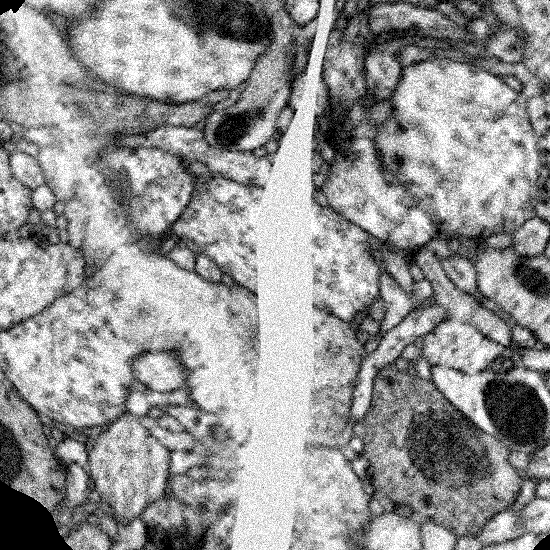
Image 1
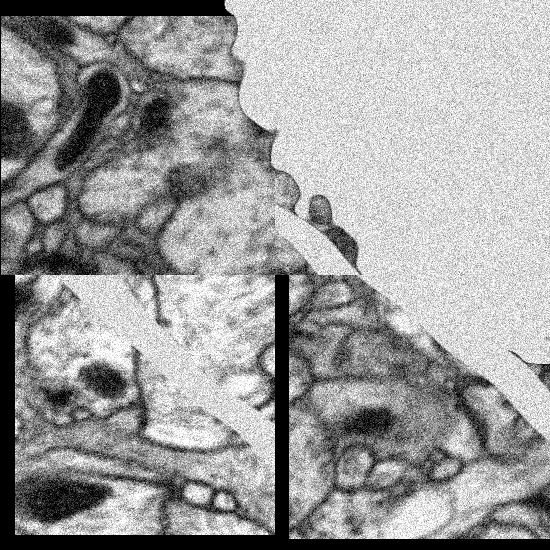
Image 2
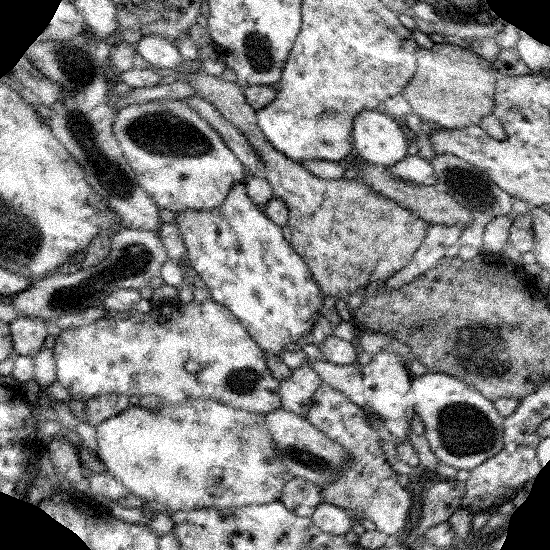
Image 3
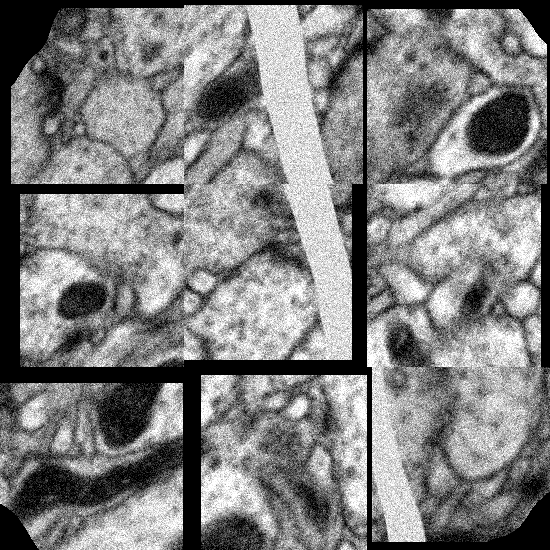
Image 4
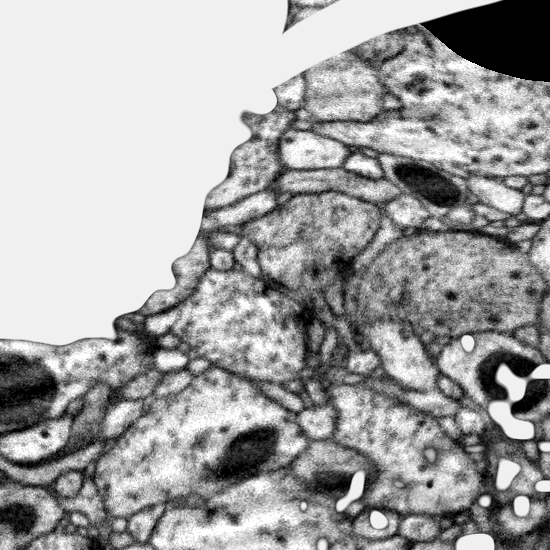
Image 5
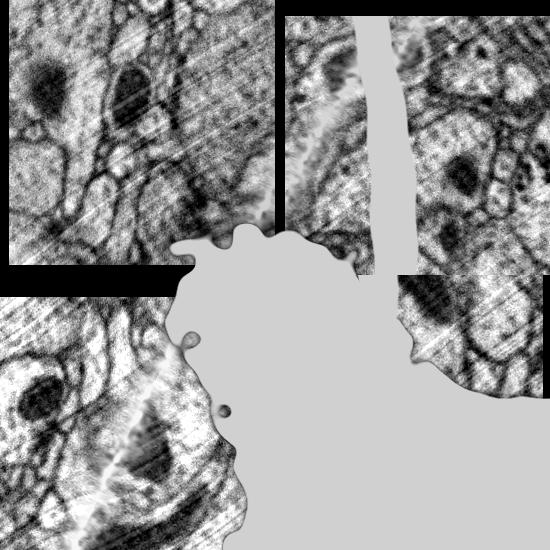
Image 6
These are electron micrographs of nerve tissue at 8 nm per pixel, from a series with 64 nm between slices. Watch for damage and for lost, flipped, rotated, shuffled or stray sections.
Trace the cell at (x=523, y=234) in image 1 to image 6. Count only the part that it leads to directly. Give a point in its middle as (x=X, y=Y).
(x=498, y=196)

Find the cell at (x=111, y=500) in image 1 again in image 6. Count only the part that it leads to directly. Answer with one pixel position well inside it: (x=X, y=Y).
(x=26, y=176)

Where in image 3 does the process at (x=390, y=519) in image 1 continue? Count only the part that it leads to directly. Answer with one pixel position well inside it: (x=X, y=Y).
(x=549, y=248)

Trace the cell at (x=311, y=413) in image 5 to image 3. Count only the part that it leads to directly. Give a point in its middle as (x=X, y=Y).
(x=294, y=394)

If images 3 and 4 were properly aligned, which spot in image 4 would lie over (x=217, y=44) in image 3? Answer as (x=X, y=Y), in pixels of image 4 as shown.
(x=62, y=346)

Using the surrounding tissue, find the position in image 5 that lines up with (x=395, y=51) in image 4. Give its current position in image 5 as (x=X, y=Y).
(x=514, y=262)

